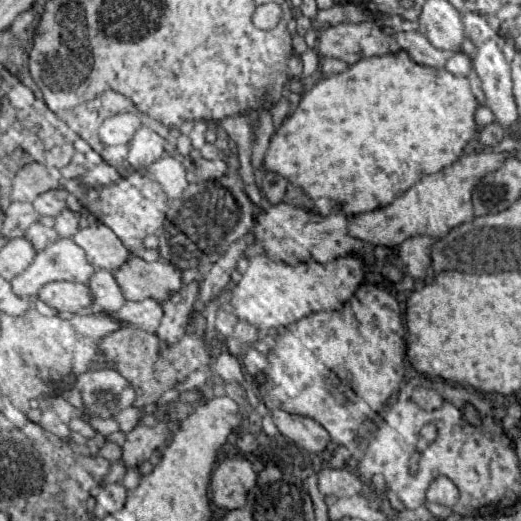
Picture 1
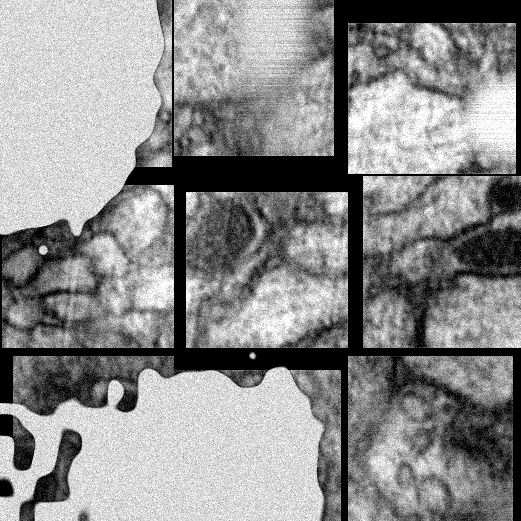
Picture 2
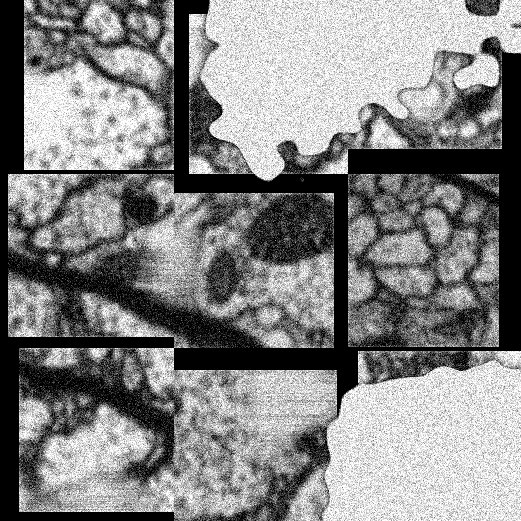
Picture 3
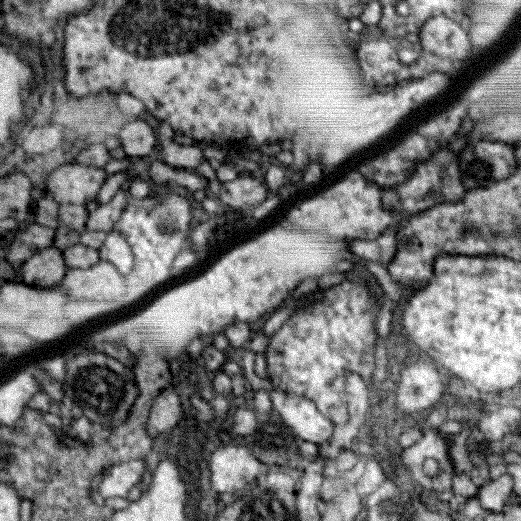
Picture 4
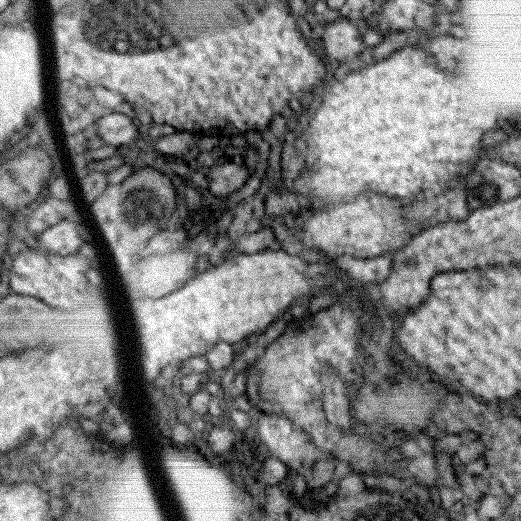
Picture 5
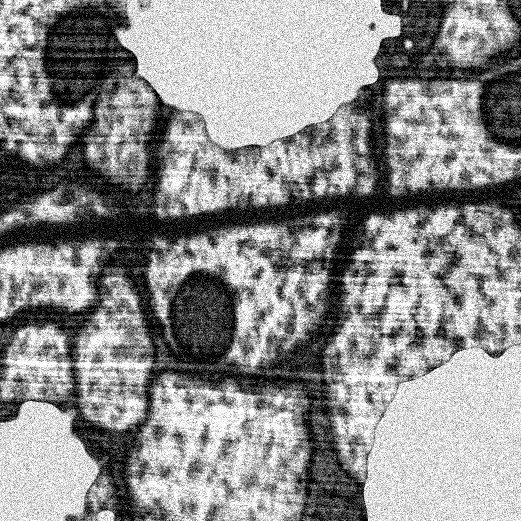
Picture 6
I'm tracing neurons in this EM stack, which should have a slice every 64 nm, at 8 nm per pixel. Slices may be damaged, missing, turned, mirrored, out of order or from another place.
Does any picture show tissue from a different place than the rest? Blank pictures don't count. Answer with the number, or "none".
6

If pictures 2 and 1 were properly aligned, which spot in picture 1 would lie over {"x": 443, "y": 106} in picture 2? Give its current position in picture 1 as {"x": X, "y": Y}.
{"x": 448, "y": 84}

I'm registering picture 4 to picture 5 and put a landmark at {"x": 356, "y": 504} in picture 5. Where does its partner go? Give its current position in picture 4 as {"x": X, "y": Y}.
{"x": 377, "y": 489}

